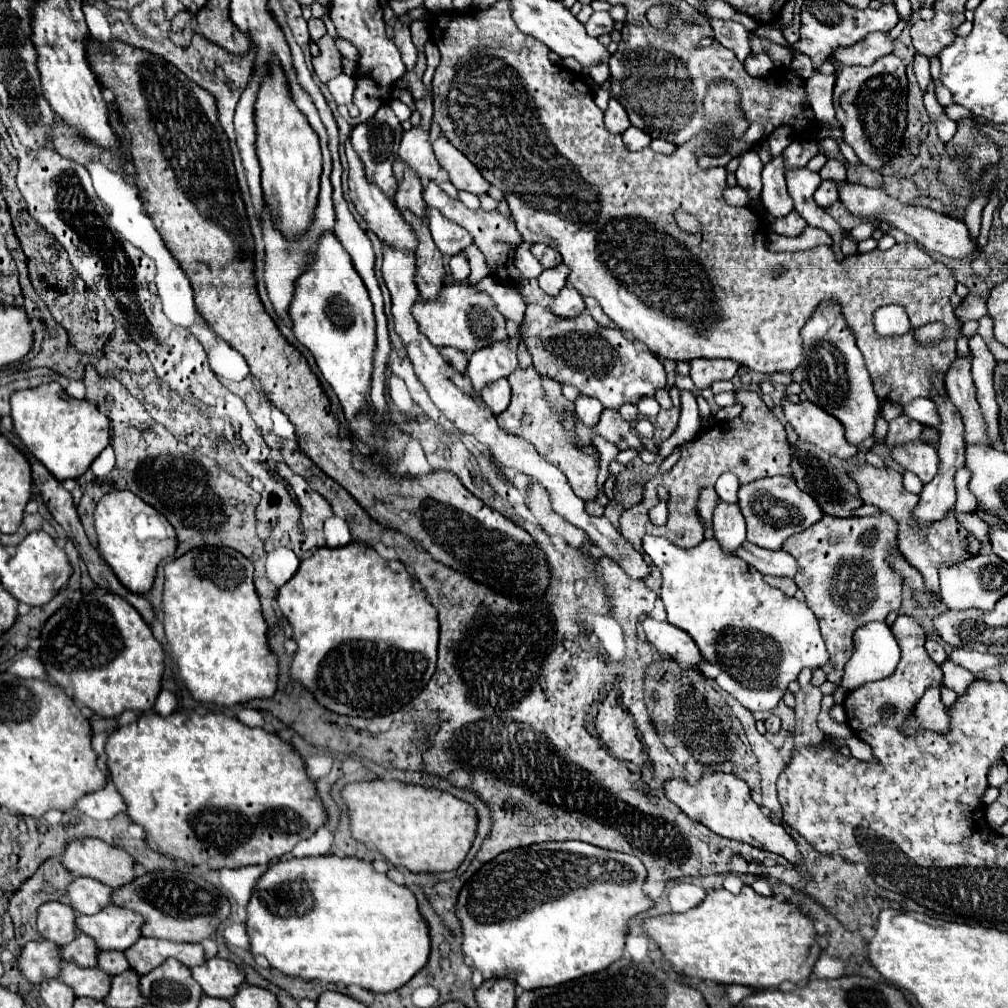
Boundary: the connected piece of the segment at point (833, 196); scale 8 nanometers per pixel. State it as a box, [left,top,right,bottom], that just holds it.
[814,181,838,207]

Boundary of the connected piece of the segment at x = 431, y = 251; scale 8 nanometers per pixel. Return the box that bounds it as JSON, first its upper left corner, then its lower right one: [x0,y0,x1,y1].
[402,211,444,301]

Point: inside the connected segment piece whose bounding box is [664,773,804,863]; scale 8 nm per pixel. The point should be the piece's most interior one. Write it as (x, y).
(723, 803)

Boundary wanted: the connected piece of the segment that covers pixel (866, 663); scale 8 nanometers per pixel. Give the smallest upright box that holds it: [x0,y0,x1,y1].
[840,623,900,691]

